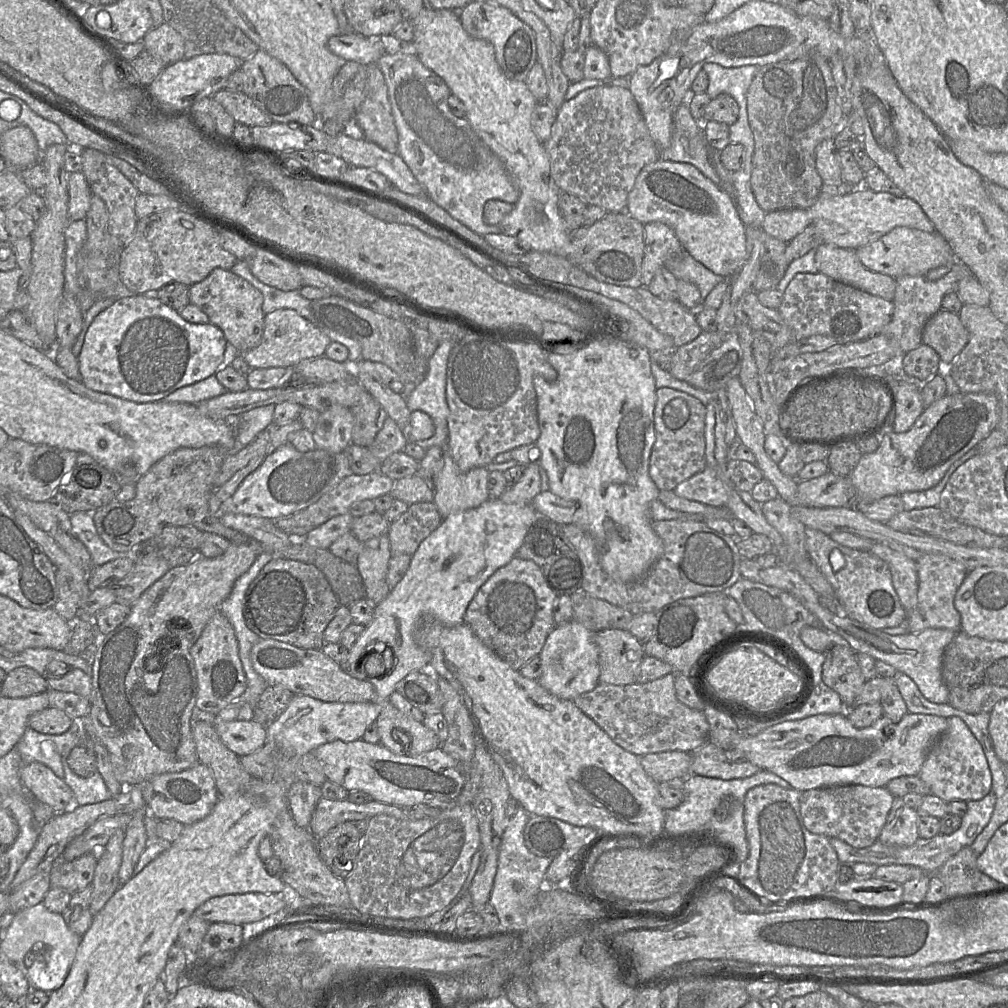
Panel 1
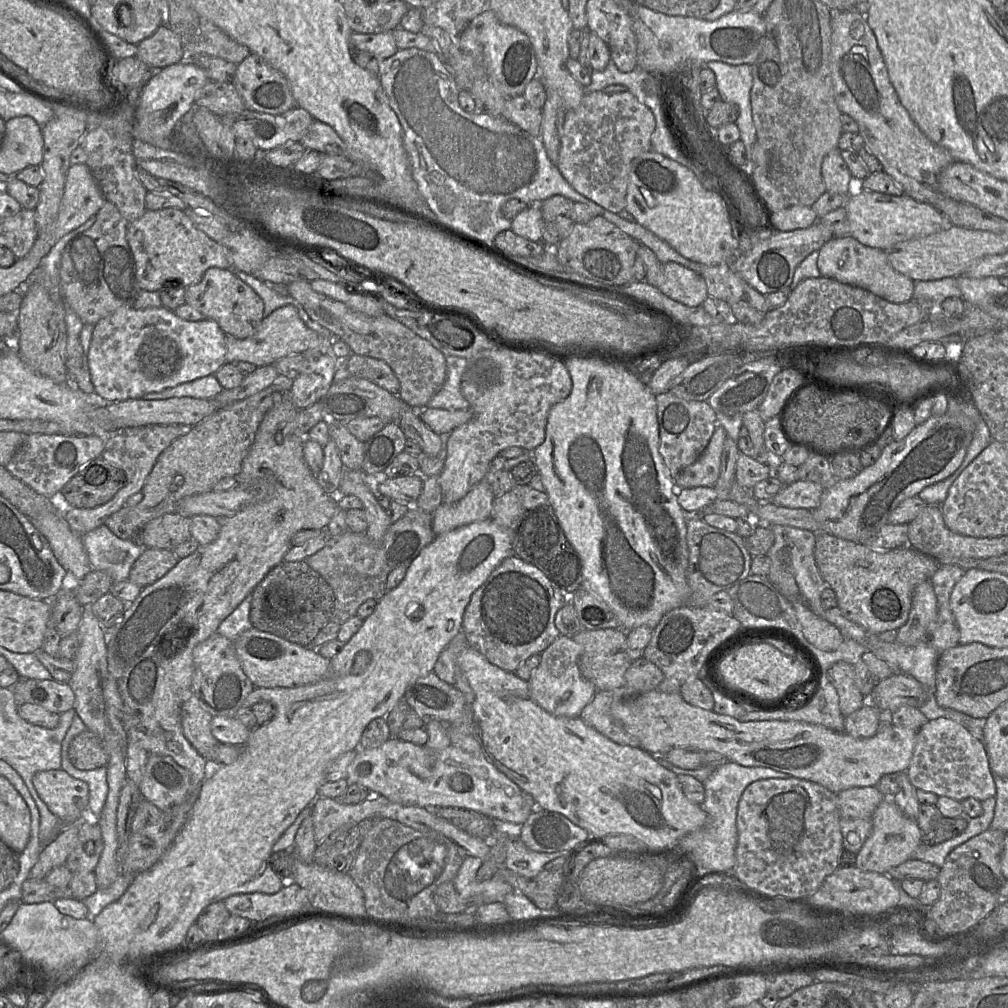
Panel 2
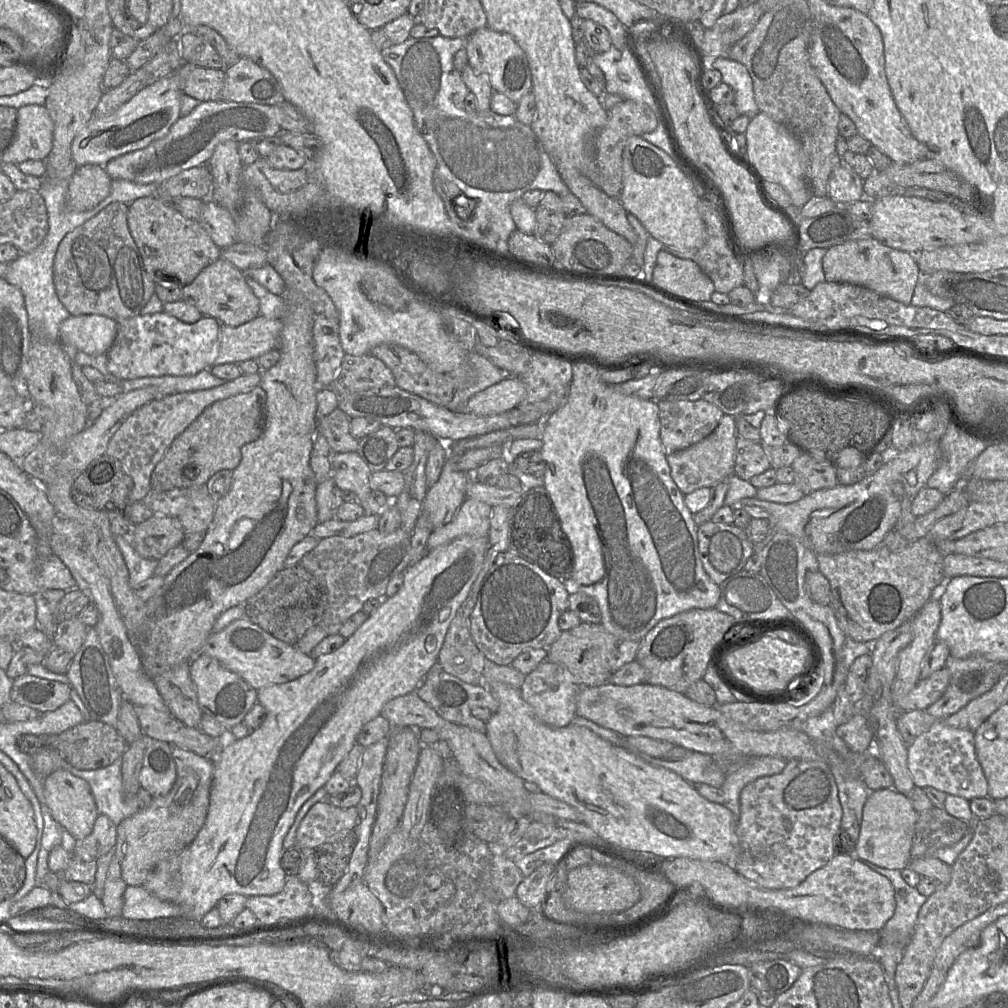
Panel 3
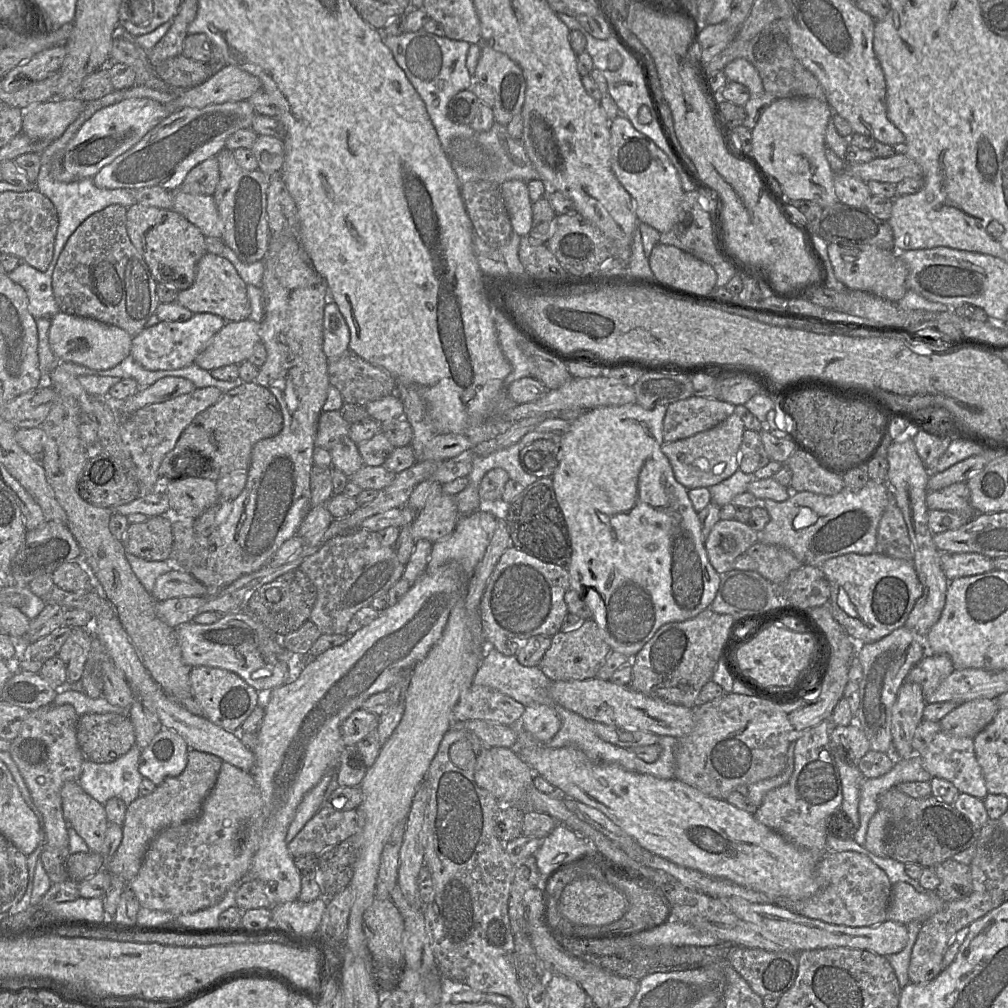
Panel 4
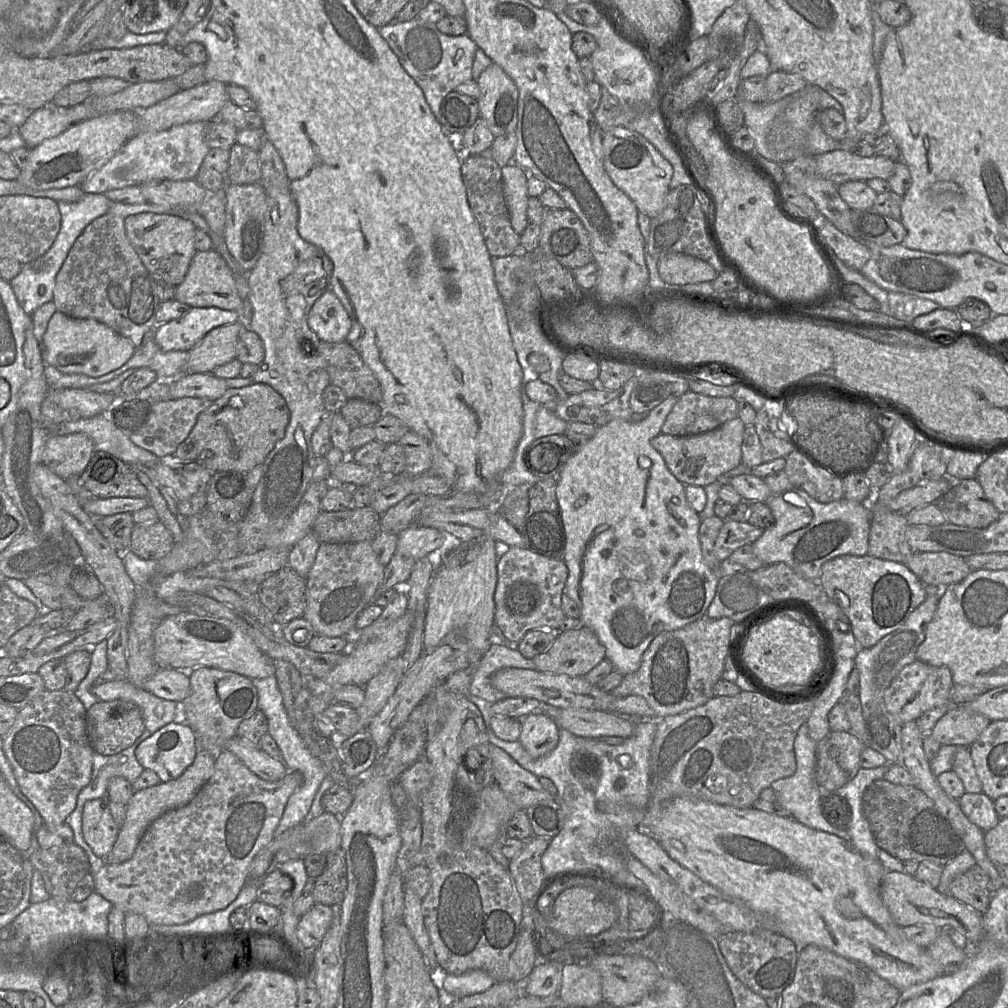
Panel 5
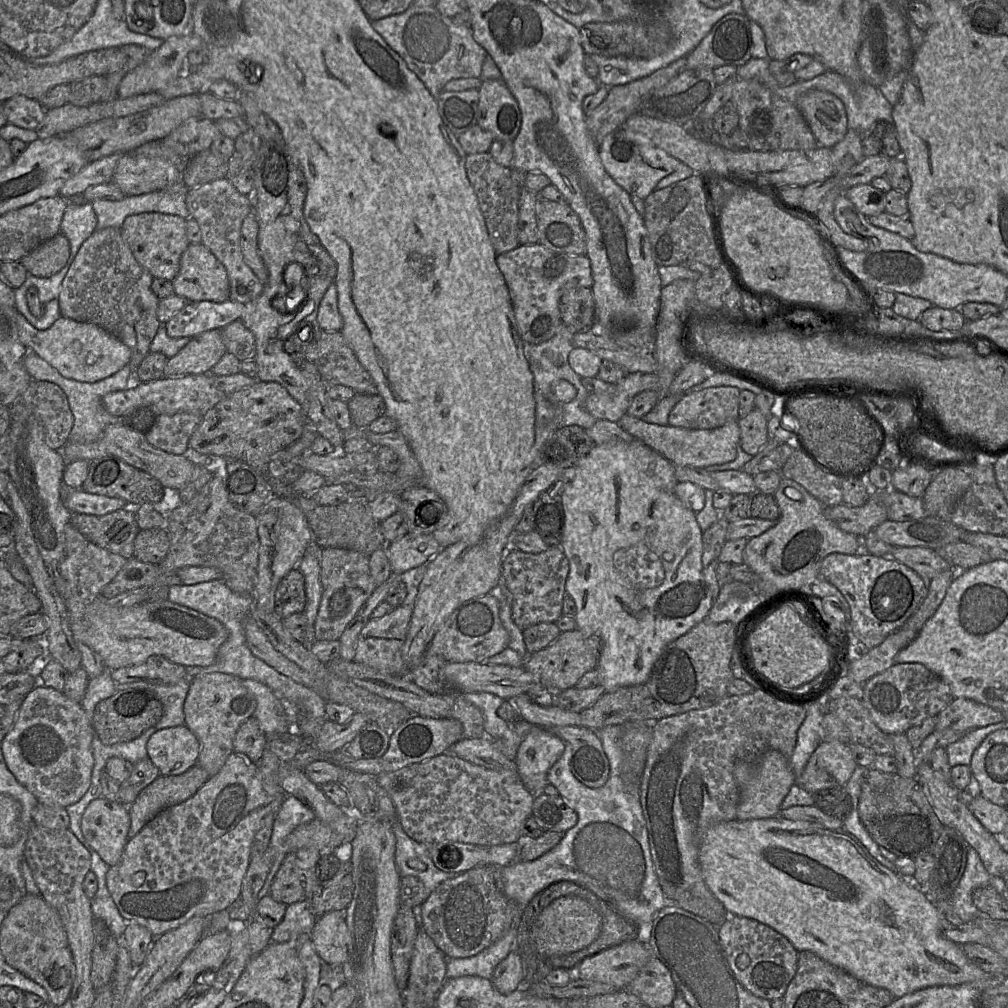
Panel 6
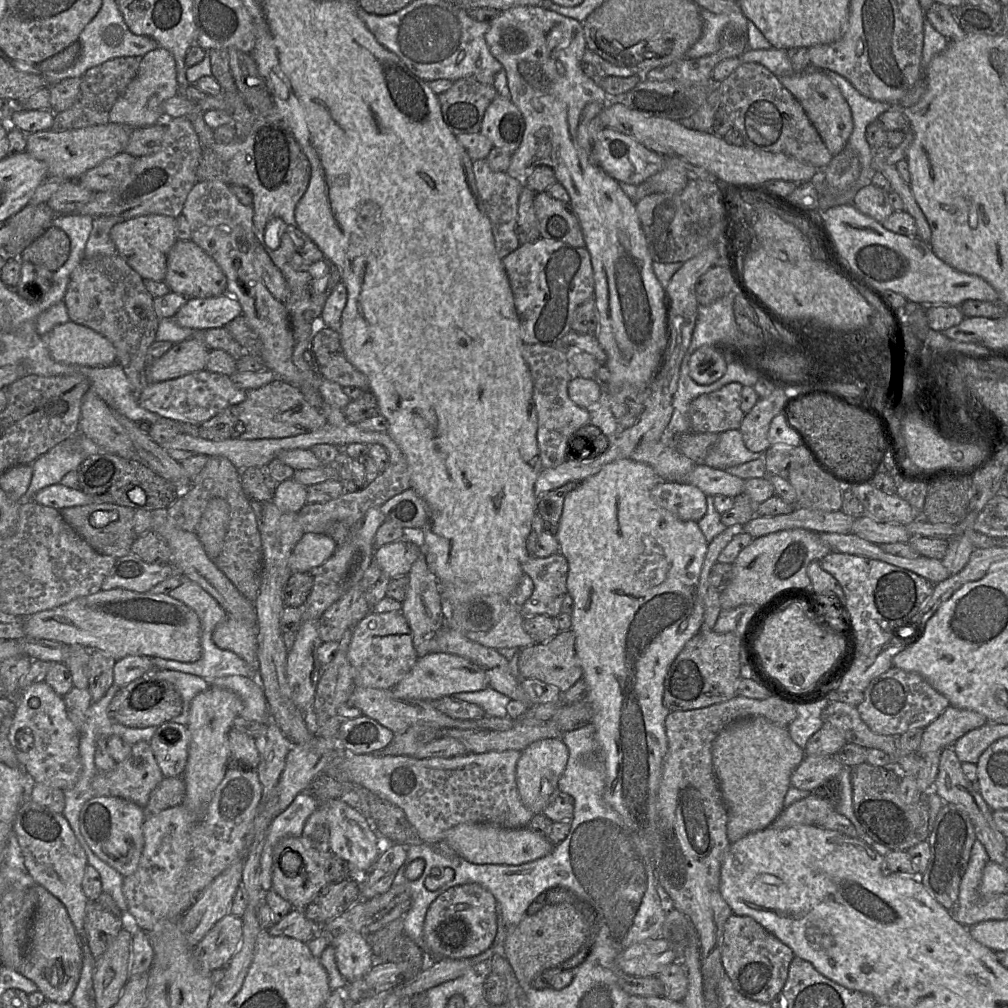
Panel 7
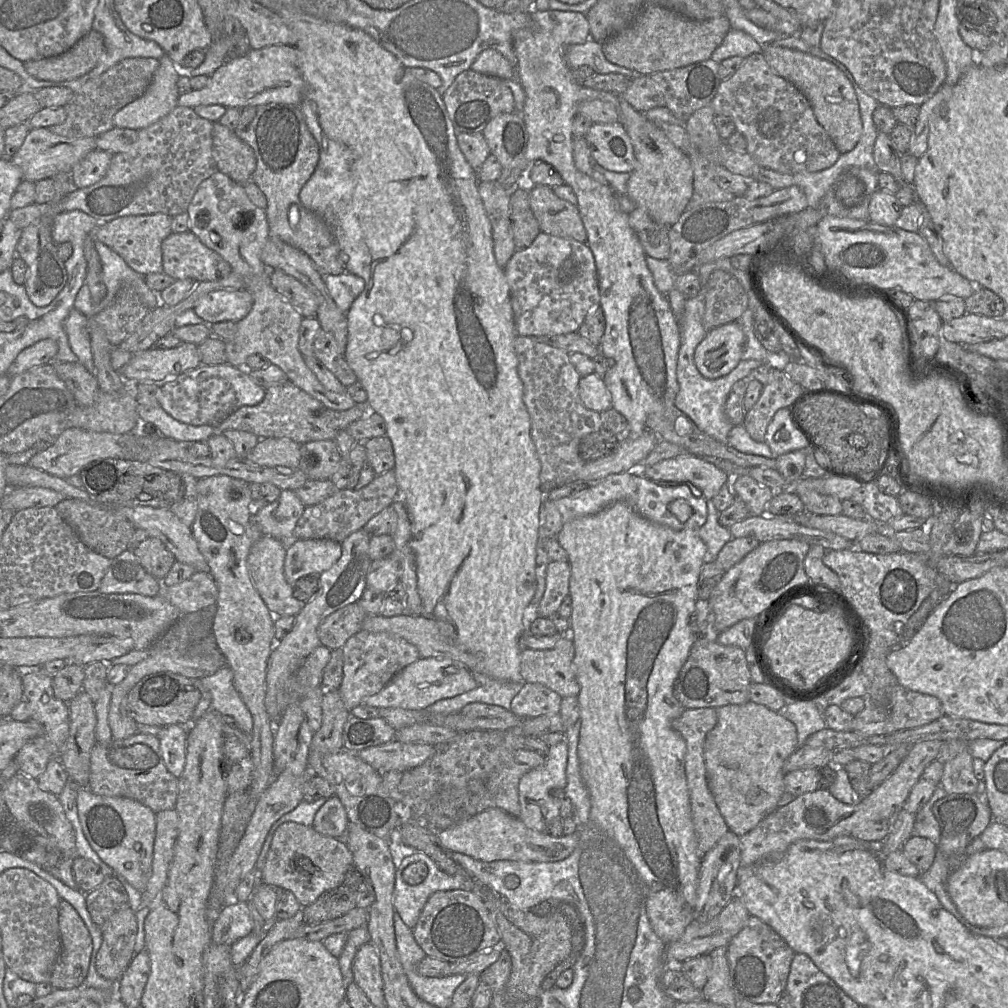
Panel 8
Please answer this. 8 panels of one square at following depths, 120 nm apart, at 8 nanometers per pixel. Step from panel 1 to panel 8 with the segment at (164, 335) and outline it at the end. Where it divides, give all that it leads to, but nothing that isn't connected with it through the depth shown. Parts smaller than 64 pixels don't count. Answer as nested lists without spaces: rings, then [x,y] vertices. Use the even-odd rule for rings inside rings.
[[[246,288],[215,290],[202,297],[193,307],[204,324],[239,322],[251,311],[253,297]]]

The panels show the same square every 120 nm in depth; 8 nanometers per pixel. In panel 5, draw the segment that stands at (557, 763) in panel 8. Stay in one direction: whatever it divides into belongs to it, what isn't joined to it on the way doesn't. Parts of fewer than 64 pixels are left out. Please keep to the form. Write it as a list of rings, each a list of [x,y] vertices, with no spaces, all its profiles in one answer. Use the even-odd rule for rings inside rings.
[[[529,714],[521,719],[518,741],[534,759],[553,751],[559,740],[559,730],[555,722],[543,714]]]

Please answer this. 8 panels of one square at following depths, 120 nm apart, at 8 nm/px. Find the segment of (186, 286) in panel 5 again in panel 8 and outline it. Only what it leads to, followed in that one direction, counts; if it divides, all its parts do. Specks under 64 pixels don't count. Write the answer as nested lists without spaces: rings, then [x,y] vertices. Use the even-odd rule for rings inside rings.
[[[190,230],[182,233],[172,232],[163,240],[161,249],[163,272],[175,280],[189,278],[197,282],[216,281],[228,277],[232,272],[230,264],[206,247]]]

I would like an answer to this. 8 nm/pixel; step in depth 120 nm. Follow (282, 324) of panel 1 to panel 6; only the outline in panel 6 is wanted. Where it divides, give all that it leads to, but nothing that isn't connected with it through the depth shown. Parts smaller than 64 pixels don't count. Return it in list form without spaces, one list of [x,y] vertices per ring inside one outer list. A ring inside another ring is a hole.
[[[221,329],[209,330],[190,341],[167,360],[164,377],[211,374],[211,369],[227,352]]]

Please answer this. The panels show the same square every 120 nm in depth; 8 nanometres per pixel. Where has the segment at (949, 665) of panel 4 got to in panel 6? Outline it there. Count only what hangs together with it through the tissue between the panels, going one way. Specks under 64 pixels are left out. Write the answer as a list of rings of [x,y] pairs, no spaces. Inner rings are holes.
[[[894,663],[885,671],[873,676],[863,684],[862,703],[873,723],[887,734],[900,734],[924,719],[938,715],[954,699],[948,684],[920,663]]]

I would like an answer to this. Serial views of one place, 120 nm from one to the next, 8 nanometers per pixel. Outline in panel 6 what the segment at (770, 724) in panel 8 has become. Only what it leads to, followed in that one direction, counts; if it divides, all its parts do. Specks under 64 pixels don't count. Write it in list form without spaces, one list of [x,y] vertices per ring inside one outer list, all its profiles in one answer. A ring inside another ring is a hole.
[[[767,750],[755,758],[743,758],[734,765],[740,799],[736,819],[739,821],[771,818],[779,815],[781,804],[796,783],[789,759],[777,750]]]

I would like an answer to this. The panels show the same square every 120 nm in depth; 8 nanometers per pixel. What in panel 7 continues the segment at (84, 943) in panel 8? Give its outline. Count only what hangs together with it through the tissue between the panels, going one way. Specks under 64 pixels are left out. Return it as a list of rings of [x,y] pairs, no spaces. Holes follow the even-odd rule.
[[[43,886],[33,887],[38,894],[38,902],[30,925],[27,951],[18,972],[33,981],[47,1001],[68,1003],[83,967],[81,944],[63,903]]]

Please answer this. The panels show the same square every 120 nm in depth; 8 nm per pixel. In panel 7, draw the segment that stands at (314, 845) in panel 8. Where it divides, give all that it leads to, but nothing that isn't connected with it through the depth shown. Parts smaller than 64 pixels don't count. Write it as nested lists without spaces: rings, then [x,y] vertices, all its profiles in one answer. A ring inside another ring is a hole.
[[[284,837],[274,847],[272,854],[272,889],[284,900],[288,901],[294,909],[305,910],[305,908],[316,898],[320,891],[329,883],[327,869],[333,853],[320,852],[310,846],[309,842],[300,837]],[[288,852],[298,853],[302,860],[301,870],[294,876],[286,875],[280,866],[282,856]]]

